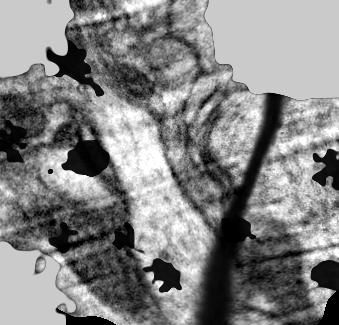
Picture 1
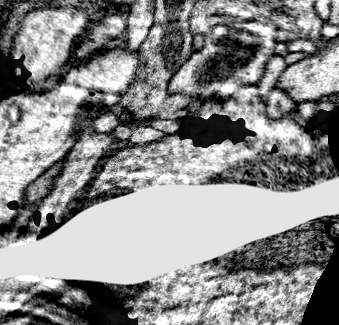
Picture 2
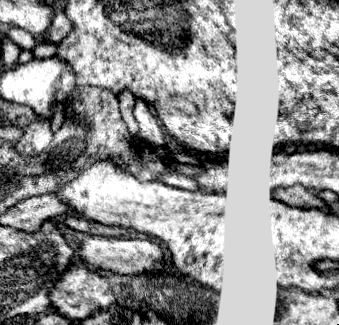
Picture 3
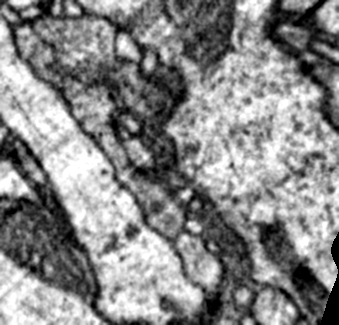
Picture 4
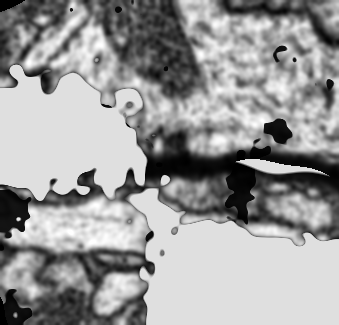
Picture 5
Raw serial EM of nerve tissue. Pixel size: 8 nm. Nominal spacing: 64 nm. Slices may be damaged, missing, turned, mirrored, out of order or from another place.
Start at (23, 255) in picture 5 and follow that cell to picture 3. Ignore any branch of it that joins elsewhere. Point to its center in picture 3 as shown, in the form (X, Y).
(26, 215)

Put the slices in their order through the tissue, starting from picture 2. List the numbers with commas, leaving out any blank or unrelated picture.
2, 3, 1, 5, 4

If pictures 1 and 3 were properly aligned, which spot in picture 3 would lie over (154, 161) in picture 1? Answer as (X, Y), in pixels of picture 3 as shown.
(140, 194)

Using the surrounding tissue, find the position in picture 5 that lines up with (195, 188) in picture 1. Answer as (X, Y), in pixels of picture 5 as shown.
(205, 190)

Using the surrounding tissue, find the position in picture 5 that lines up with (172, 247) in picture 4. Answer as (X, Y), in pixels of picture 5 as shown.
(276, 226)

